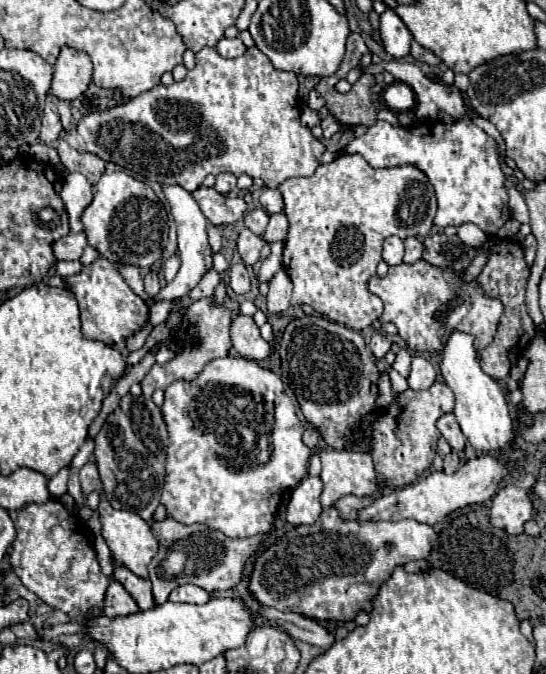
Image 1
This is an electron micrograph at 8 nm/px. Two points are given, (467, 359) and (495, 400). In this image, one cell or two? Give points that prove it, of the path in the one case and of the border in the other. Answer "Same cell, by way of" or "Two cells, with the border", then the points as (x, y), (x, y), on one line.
Same cell, by way of (496, 396)

